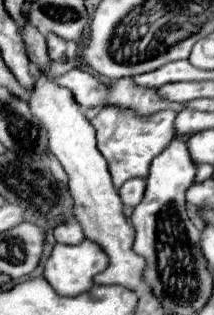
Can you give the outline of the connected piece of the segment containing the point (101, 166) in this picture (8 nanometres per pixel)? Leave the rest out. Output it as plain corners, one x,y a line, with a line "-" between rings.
37,80
29,96
29,108
33,116
49,132
49,150
59,158
67,176
69,192
75,200
73,216
81,224
85,236
103,246
109,256
109,268
97,274
97,284
119,284
129,290
137,290
143,282
141,270
145,260
133,254
133,226
123,216
123,204
115,186
111,184
107,162
95,146
95,130
83,114
83,108
75,102
73,94
53,80

